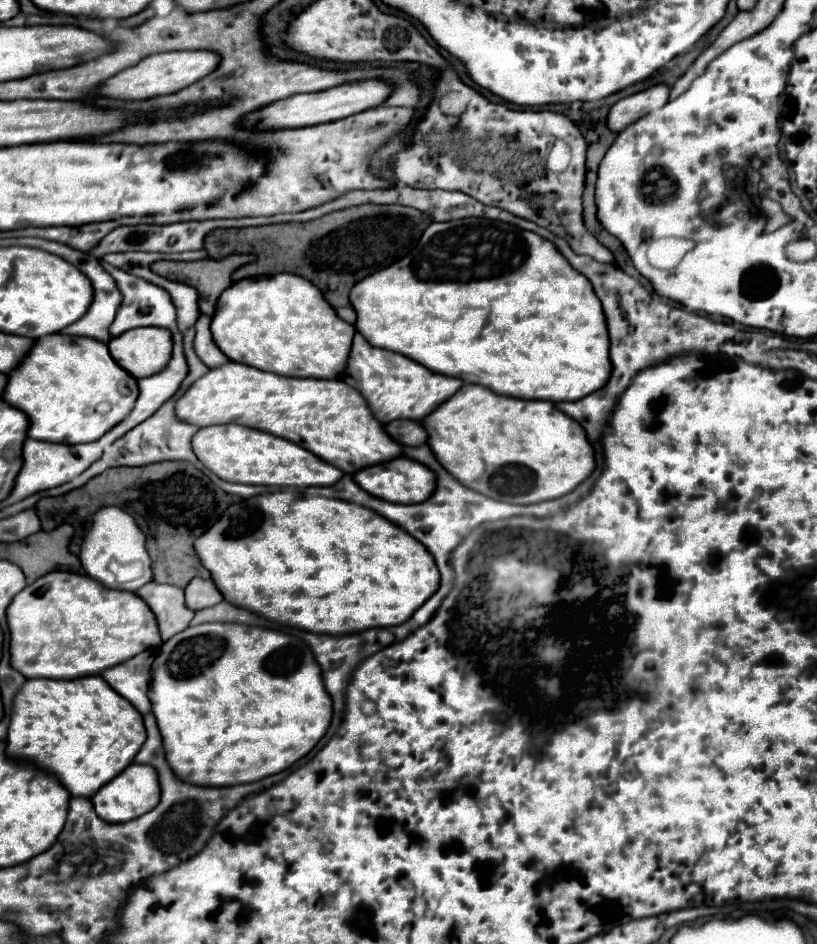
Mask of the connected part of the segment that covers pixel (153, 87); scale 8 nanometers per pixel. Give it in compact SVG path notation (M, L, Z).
M179 50L179 52L165 52L165 54L153 54L139 64L125 68L123 72L115 74L111 80L107 80L101 88L101 96L109 98L125 98L125 100L145 100L161 94L171 94L181 88L187 88L189 84L195 84L197 80L205 78L217 64L221 62L221 56L215 52L201 52L201 50Z

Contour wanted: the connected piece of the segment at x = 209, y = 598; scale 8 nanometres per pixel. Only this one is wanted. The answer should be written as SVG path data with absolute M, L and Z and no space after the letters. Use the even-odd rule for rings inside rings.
M193 578L185 588L185 604L191 610L201 610L215 606L223 600L219 588L213 584L211 578Z

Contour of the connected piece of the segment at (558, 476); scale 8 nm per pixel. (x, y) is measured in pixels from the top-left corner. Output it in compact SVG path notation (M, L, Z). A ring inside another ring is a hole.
M463 384L457 394L453 394L423 420L423 426L429 432L427 444L431 444L433 454L451 472L451 476L455 476L467 488L473 488L487 496L499 494L491 488L491 476L505 464L521 464L533 472L533 478L537 480L537 492L541 494L537 502L569 494L595 470L595 452L587 440L585 430L571 416L565 416L565 412L557 410L549 400L517 400L511 396L495 394L479 384Z

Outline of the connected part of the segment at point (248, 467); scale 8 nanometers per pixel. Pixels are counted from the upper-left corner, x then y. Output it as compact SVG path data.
M219 424L201 428L193 436L193 452L197 458L215 472L221 480L239 484L263 484L263 486L329 486L335 484L343 472L323 462L309 450L241 424Z

